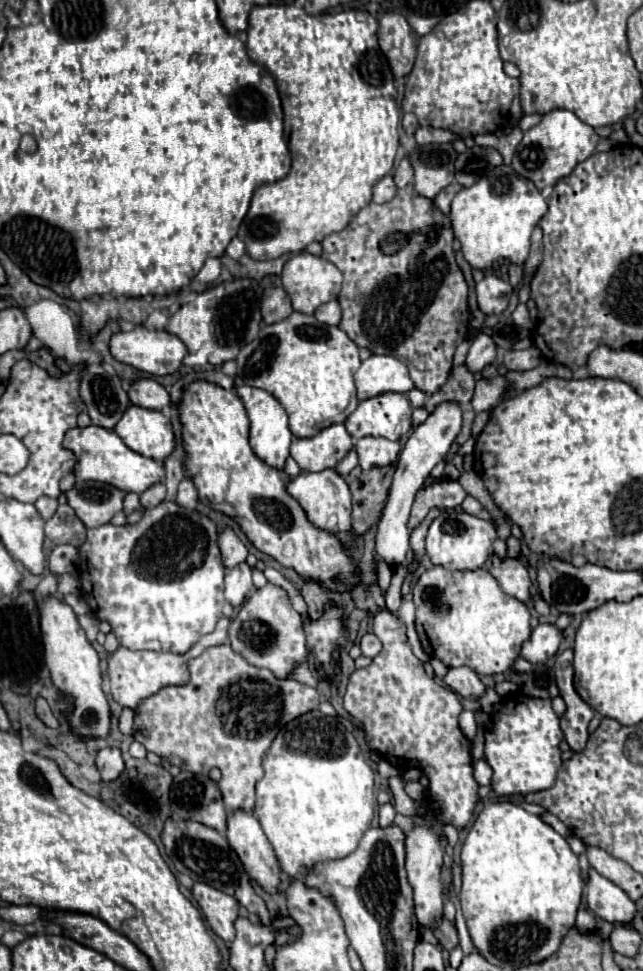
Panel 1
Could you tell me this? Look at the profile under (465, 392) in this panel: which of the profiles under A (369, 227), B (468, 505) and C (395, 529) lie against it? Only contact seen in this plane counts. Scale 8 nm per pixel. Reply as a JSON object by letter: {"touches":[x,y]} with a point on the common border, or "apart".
{"A":{"touches":[442,385]},"B":"apart","C":{"touches":[446,401]}}

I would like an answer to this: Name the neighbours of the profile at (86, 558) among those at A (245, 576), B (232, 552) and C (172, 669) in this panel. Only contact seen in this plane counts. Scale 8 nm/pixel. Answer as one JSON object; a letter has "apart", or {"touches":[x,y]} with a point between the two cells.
{"A":{"touches":[224,587]},"B":{"touches":[220,552]},"C":{"touches":[170,651]}}

